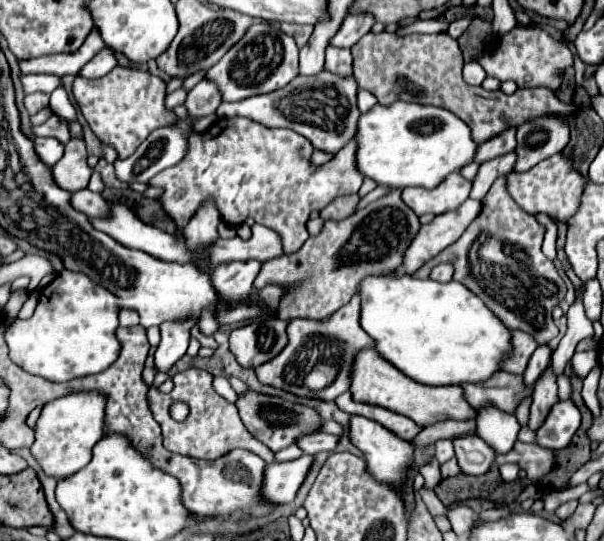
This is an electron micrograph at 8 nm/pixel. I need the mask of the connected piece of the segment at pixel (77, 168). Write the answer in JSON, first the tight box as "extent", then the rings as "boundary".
{"extent":[53,140,93,192],"boundary":[[[83,140],[67,142],[63,158],[57,164],[53,164],[53,178],[67,192],[87,188],[91,172],[93,170],[87,164],[87,150]]]}

